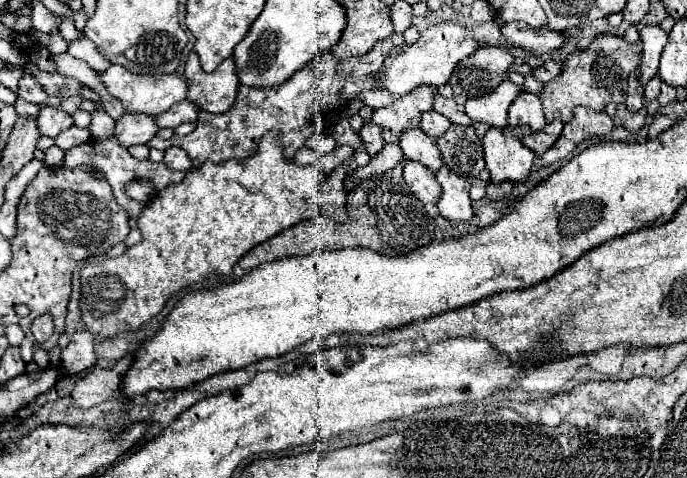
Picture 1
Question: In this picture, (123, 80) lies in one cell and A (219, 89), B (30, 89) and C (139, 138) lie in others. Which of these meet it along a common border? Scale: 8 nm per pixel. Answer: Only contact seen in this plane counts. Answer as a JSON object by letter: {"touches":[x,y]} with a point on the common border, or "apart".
{"A":{"touches":[186,84]},"B":"apart","C":{"touches":[140,113]}}

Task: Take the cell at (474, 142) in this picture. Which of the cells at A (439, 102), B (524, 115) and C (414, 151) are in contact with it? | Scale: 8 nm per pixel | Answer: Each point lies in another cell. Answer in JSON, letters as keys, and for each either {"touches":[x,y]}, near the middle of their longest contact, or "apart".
{"A":{"touches":[462,125]},"B":"apart","C":{"touches":[440,152]}}

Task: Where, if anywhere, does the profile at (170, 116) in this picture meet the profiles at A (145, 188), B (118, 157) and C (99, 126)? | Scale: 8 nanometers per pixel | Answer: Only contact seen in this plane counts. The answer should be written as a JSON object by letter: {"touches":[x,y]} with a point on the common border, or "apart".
{"A":"apart","B":"apart","C":"apart"}

